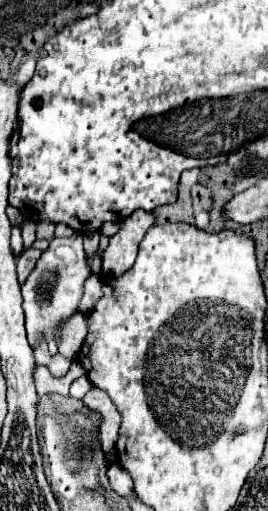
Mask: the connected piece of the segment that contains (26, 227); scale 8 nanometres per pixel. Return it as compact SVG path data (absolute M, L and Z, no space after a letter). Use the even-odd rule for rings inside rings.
M32 221L24 222L21 225L21 234L23 239L23 245L26 248L32 246L34 241L36 240L36 223Z

